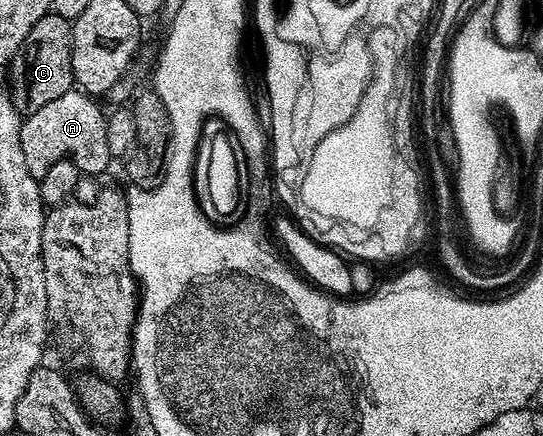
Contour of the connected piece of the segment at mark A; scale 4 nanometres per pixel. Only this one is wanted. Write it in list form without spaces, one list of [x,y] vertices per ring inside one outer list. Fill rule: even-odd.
[[[74,87],[22,120],[21,146],[30,175],[40,179],[53,163],[62,158],[72,160],[85,175],[101,173],[111,164],[105,122],[107,113],[93,101],[96,100],[90,94]]]

